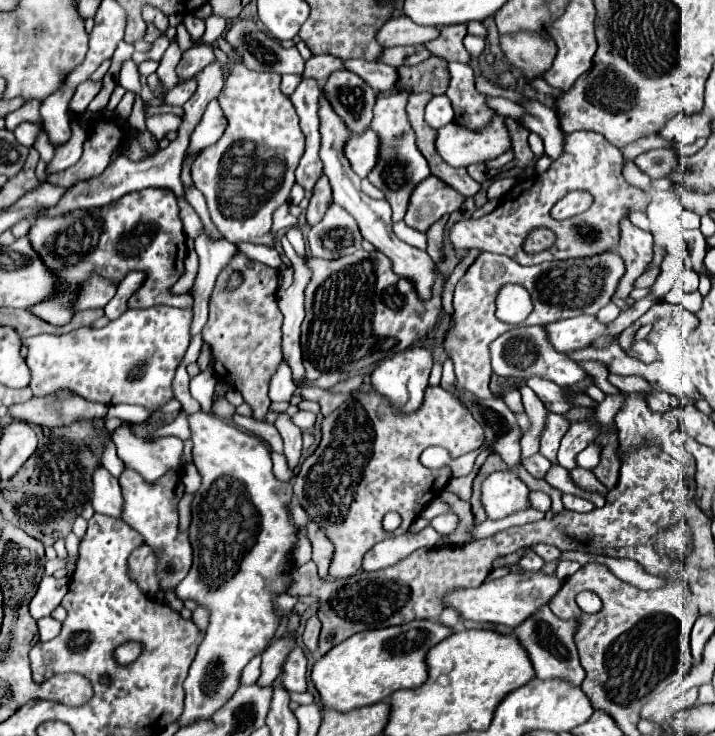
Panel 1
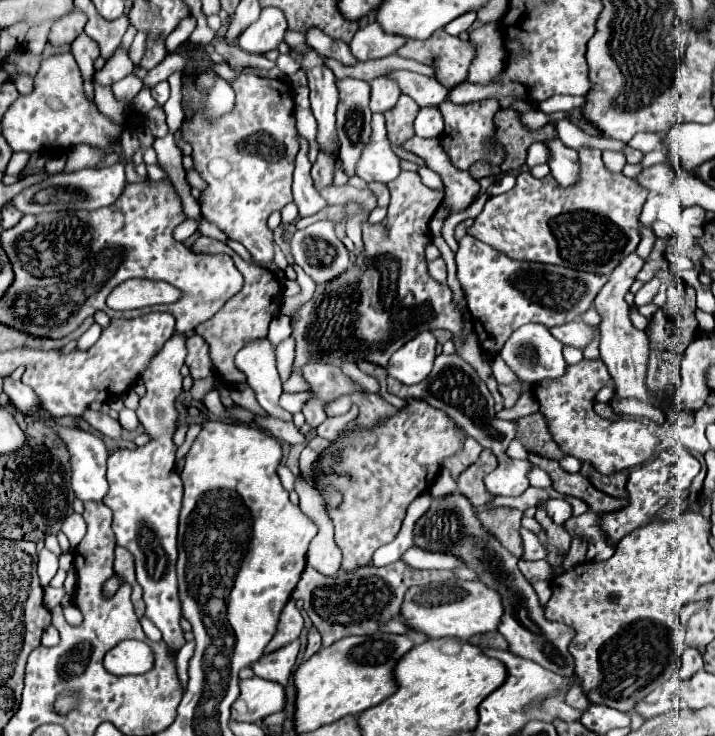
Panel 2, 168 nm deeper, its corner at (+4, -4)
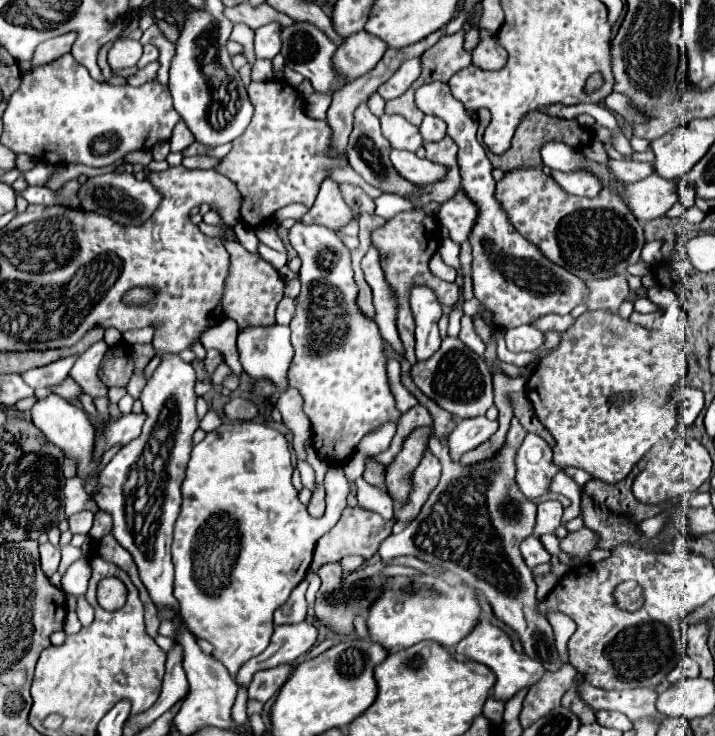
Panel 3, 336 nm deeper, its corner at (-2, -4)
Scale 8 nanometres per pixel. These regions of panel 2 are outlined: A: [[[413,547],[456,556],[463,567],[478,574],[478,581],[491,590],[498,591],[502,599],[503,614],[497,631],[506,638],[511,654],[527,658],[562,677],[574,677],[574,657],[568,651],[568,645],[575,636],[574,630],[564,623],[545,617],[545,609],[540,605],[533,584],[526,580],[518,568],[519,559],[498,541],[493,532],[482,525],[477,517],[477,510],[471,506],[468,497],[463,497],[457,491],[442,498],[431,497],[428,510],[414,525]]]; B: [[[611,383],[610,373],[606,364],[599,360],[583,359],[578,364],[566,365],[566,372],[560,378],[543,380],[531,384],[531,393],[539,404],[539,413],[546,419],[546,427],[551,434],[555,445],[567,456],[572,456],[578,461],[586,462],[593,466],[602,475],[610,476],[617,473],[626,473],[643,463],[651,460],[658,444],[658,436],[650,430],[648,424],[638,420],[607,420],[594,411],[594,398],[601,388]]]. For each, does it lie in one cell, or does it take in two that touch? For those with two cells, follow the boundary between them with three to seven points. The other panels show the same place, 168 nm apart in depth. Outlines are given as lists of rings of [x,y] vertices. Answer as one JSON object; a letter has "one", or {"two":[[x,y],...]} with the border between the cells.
{"A":"one","B":"one"}

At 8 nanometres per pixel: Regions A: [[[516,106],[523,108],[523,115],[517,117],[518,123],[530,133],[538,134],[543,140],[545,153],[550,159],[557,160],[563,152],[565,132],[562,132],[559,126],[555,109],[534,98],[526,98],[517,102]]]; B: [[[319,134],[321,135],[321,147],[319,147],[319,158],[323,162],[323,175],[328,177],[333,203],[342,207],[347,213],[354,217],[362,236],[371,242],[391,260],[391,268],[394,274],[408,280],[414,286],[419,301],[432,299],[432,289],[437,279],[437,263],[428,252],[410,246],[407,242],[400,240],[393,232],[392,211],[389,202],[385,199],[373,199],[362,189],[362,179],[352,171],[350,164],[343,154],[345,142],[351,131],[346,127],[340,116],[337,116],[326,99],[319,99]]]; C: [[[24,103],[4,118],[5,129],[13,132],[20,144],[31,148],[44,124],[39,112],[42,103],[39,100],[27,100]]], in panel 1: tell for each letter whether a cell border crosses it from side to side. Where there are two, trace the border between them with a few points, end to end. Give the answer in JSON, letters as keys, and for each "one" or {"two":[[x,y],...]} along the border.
{"A":"one","B":"one","C":{"two":[[41,127],[37,123],[26,120],[22,121],[13,132]]}}

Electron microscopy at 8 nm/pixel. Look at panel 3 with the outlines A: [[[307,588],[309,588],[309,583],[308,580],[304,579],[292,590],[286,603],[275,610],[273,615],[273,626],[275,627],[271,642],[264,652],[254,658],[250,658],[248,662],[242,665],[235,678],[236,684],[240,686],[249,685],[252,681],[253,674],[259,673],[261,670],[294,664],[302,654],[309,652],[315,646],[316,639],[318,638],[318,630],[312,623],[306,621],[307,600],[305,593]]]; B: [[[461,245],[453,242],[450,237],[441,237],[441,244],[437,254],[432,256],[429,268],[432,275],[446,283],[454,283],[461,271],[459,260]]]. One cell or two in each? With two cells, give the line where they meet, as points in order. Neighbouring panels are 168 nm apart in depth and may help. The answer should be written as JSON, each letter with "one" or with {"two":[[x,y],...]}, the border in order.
{"A":{"two":[[305,621],[290,623],[275,626]]},"B":{"two":[[437,253],[443,261],[459,272]]}}

